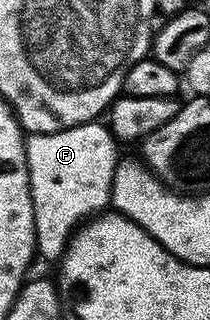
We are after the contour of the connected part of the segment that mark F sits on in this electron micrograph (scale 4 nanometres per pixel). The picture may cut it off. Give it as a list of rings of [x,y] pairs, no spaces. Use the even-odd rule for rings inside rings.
[[[101,121],[81,123],[77,127],[65,127],[62,131],[46,135],[30,134],[26,138],[25,156],[29,166],[29,188],[35,209],[36,254],[40,258],[42,255],[45,259],[60,260],[78,228],[90,217],[104,212],[110,206],[113,178],[119,162],[117,146],[119,143],[112,130]]]

